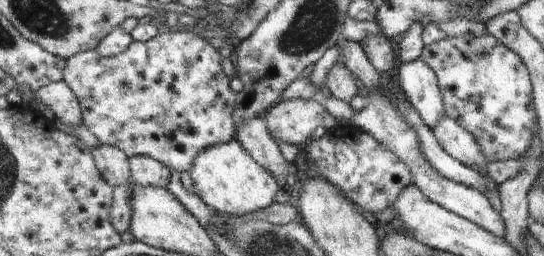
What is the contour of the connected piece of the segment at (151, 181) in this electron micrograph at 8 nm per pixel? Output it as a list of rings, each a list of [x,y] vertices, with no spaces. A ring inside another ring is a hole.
[[[133,156],[130,158],[132,179],[143,187],[167,188],[173,182],[173,172],[167,164],[151,156]]]

